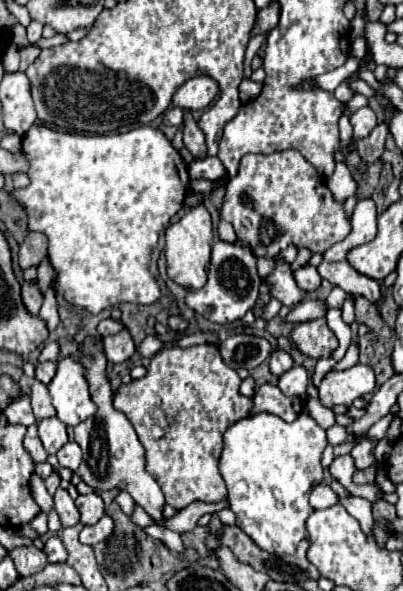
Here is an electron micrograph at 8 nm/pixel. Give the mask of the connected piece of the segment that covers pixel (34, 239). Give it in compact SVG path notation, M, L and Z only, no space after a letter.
M32 231L24 239L24 243L20 245L20 253L18 253L20 267L26 269L30 265L38 265L46 255L48 255L48 239L46 239L46 235Z

